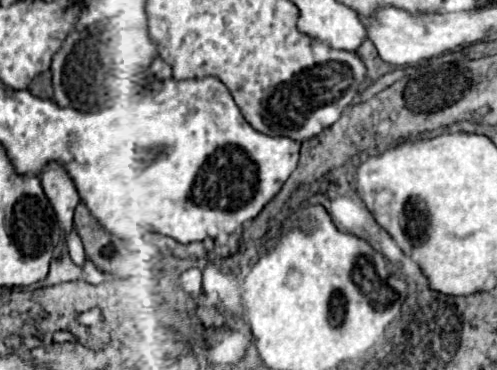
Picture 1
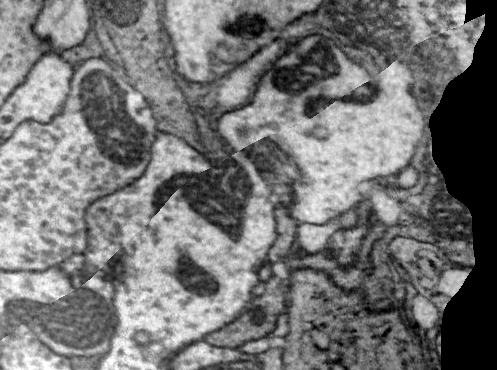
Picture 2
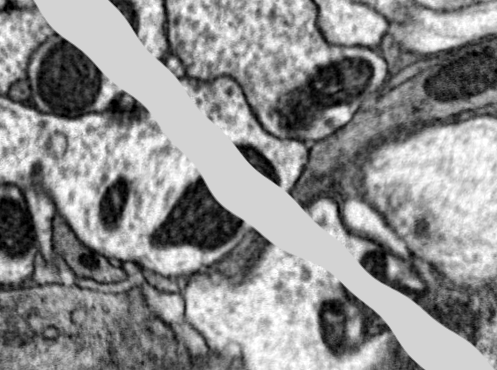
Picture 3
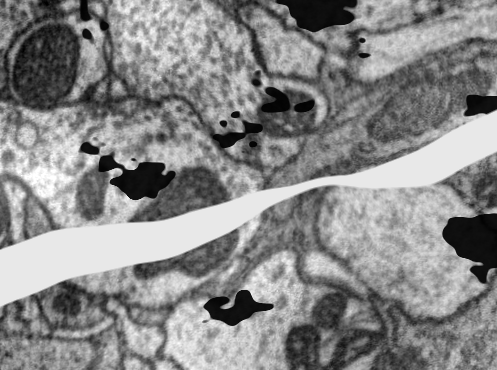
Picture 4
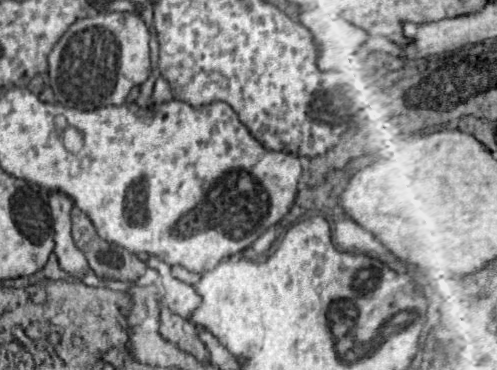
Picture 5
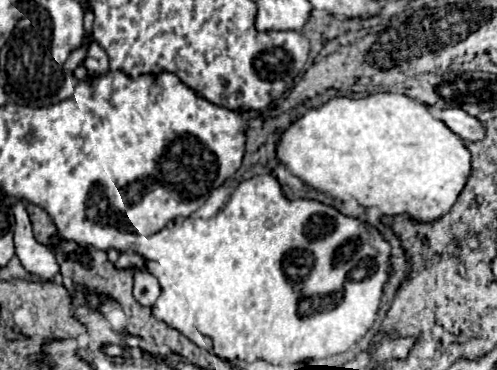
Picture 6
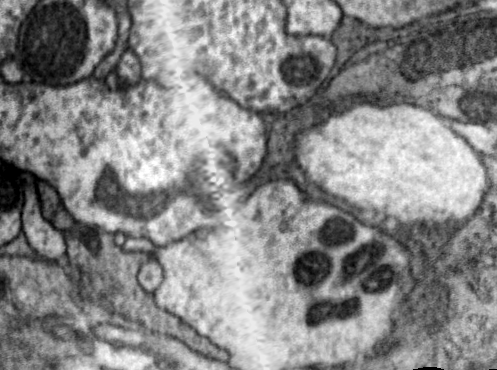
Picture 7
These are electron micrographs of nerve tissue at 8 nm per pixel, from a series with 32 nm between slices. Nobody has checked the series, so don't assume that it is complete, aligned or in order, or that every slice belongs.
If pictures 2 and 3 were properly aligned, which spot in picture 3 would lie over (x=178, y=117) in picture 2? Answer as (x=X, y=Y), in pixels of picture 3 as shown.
(x=327, y=162)

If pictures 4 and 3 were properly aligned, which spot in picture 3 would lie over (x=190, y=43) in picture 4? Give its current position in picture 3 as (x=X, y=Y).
(x=252, y=20)

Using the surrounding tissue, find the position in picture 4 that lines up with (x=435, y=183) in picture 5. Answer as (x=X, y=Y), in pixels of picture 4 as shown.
(x=412, y=228)

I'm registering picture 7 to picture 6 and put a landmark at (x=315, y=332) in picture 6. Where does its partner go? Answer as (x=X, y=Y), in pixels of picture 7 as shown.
(x=324, y=339)

